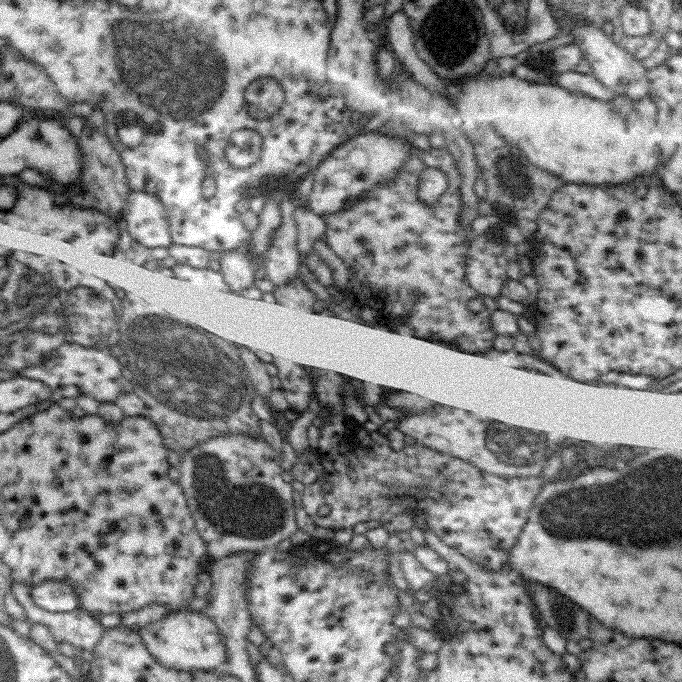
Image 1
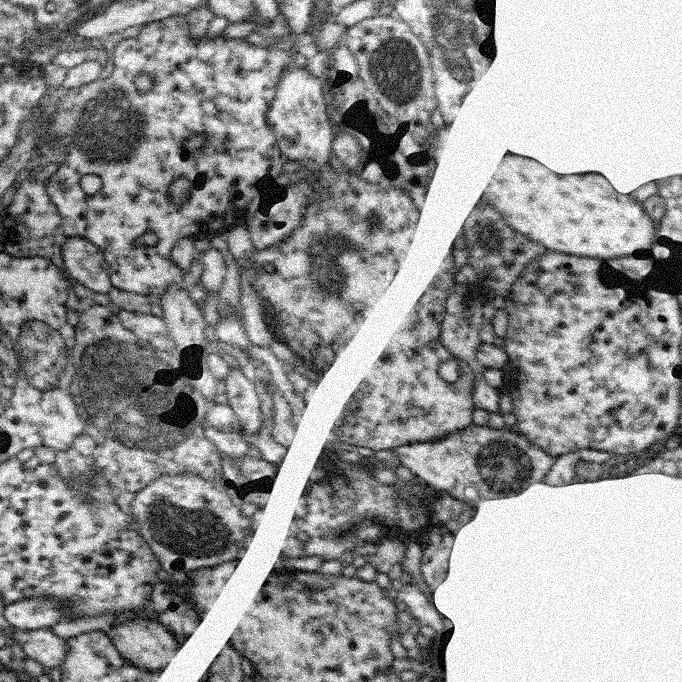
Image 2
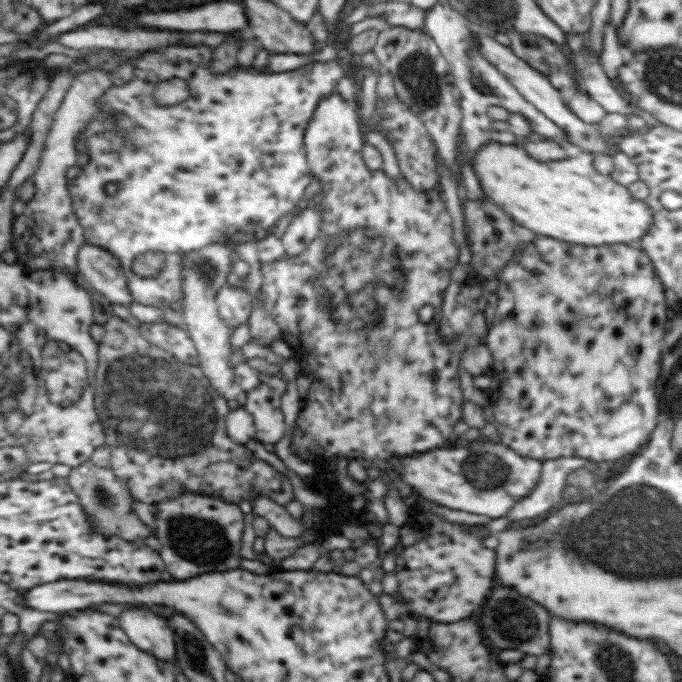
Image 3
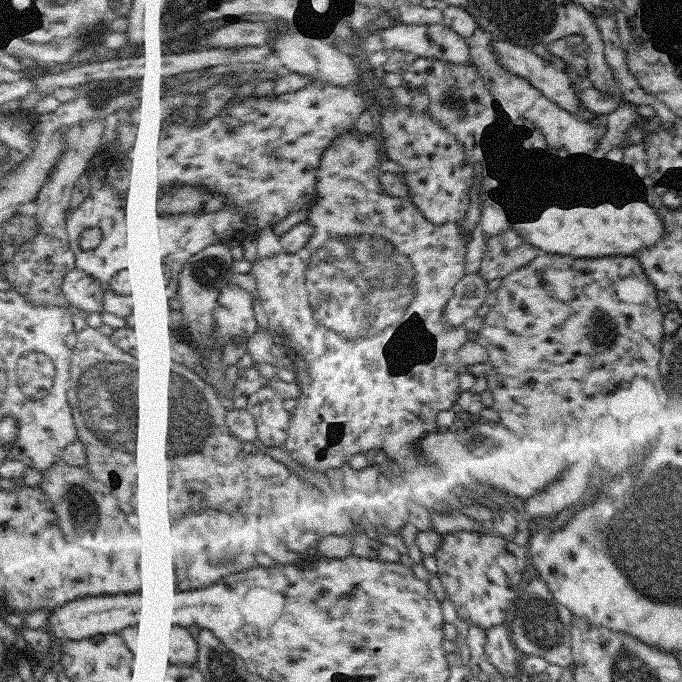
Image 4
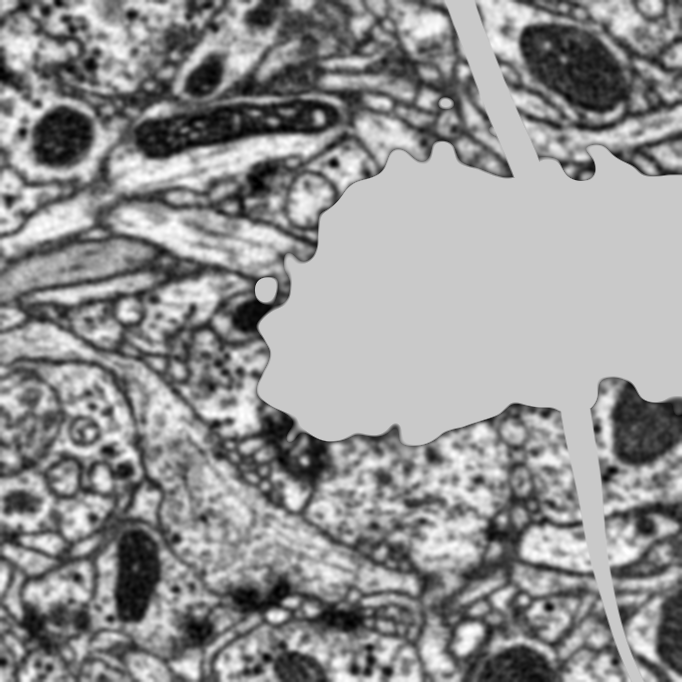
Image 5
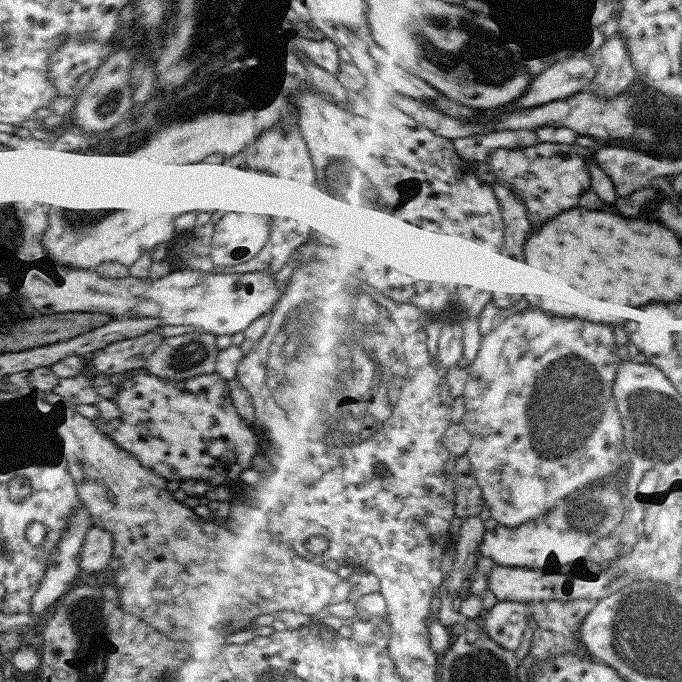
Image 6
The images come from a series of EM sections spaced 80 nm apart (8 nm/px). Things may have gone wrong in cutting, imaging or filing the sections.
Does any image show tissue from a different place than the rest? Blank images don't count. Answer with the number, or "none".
none

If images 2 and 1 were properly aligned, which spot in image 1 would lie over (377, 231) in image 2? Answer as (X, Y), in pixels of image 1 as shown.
(436, 191)

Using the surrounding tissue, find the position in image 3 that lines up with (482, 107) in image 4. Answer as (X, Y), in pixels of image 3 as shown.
(450, 89)

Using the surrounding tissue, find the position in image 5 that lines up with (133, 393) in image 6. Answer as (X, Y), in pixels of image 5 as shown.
(196, 349)

